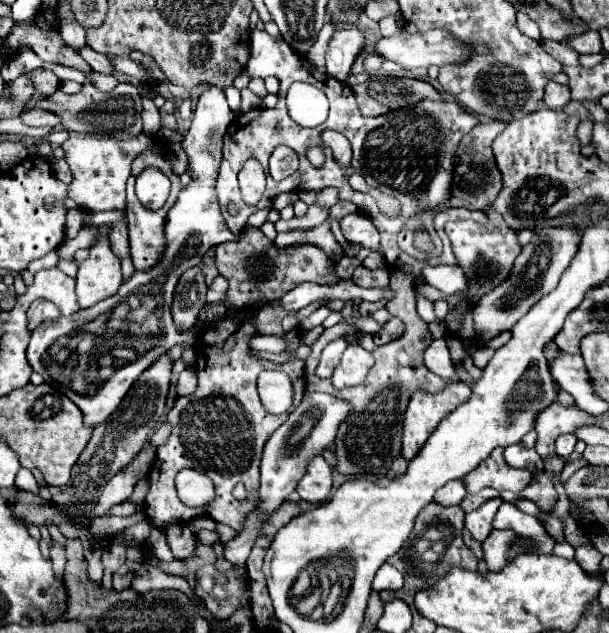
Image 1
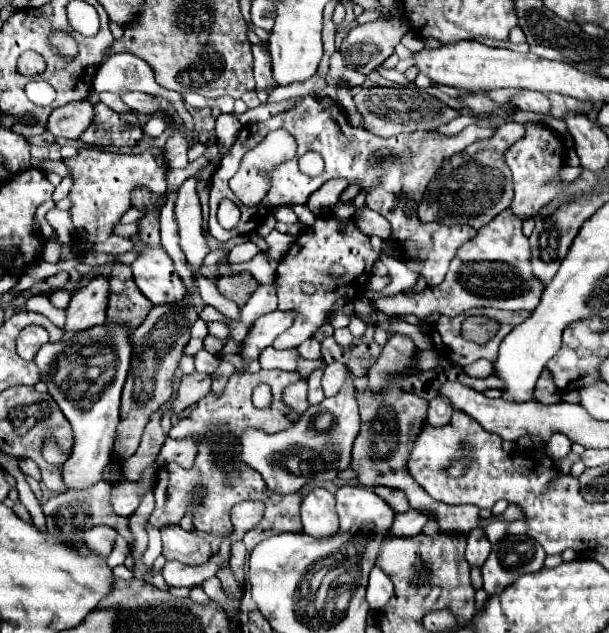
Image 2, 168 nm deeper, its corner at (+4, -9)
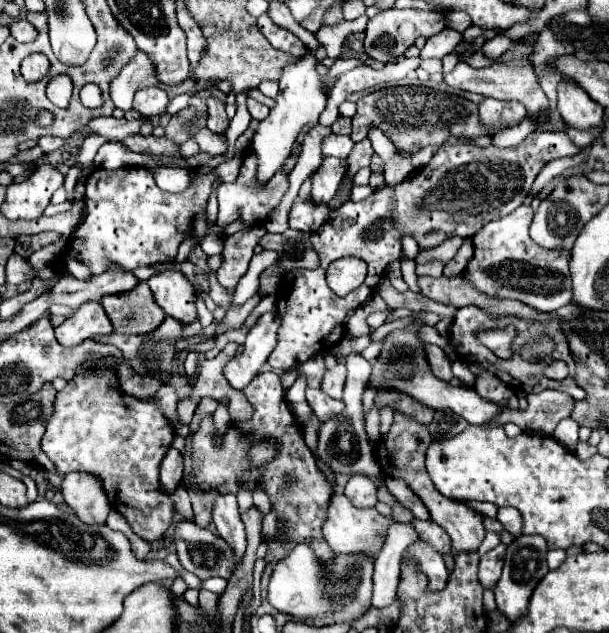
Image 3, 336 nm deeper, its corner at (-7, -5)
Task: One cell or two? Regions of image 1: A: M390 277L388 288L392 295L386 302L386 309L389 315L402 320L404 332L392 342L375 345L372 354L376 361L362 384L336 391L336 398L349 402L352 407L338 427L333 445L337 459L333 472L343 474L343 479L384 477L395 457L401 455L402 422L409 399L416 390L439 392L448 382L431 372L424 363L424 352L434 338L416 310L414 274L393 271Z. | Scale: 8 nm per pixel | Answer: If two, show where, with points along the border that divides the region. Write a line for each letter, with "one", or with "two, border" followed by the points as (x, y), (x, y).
A: one

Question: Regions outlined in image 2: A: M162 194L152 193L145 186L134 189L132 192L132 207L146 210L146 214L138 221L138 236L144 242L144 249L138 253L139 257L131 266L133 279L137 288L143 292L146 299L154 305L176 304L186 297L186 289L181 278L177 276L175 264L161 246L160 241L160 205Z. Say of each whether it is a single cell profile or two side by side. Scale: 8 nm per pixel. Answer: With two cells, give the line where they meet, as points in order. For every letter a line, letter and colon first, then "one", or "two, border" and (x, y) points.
A: one

